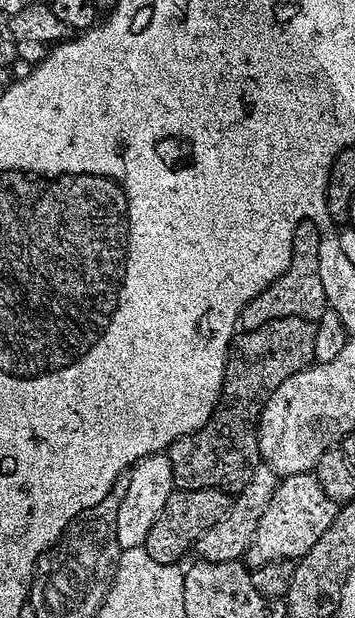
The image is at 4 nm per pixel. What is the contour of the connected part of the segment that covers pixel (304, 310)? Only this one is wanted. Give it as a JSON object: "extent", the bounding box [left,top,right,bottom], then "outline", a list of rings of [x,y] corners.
{"extent":[238,223,328,331],"outline":[[[300,223],[294,231],[291,263],[287,266],[287,272],[273,285],[266,287],[256,299],[249,301],[245,309],[241,309],[238,330],[250,331],[253,327],[281,317],[301,317],[314,321],[322,317],[326,310],[328,305],[319,270],[319,235],[312,223]]]}

